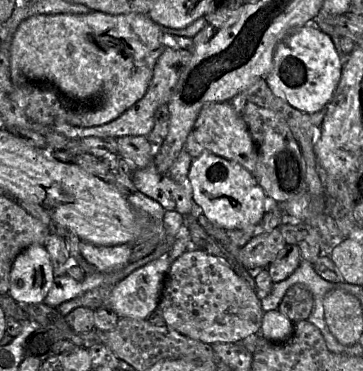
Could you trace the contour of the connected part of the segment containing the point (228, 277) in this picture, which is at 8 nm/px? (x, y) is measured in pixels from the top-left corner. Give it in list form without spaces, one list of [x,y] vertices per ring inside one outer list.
[[[190,248],[171,264],[159,307],[166,325],[204,343],[240,342],[260,331],[263,309],[256,292],[222,259]]]

